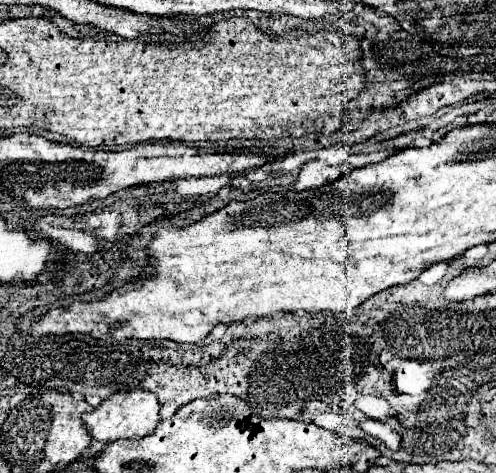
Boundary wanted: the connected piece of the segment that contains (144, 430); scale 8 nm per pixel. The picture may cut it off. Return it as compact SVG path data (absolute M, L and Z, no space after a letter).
M130 390L130 392L116 392L108 396L106 400L102 400L102 404L96 410L82 414L82 420L88 432L92 434L92 438L106 444L120 438L144 438L152 434L160 422L158 410L160 410L160 404L156 394L148 390Z

